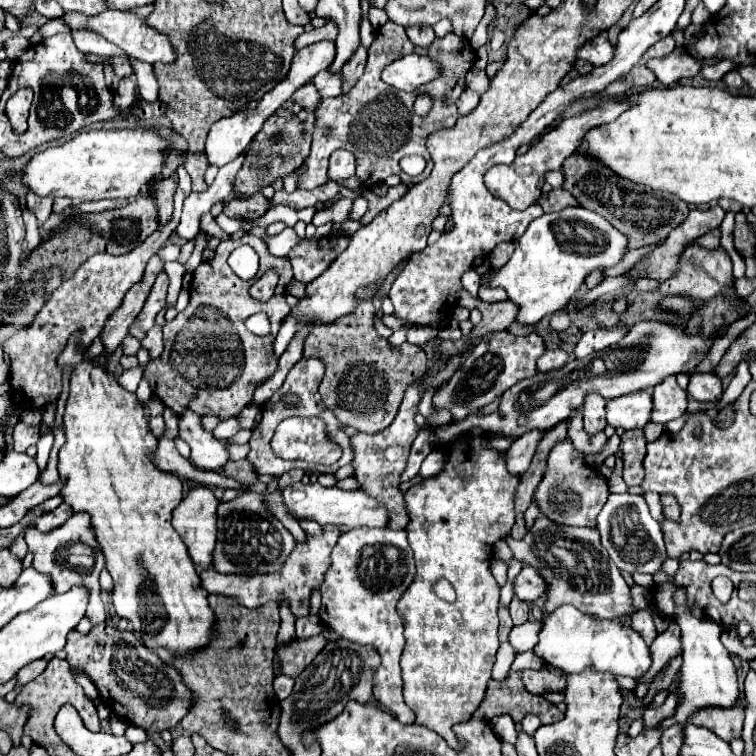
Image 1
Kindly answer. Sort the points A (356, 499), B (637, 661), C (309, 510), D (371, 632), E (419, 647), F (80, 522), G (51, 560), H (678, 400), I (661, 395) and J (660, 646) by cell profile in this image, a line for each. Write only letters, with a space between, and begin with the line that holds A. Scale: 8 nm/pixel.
A C
B
D
E
F G
H I
J

